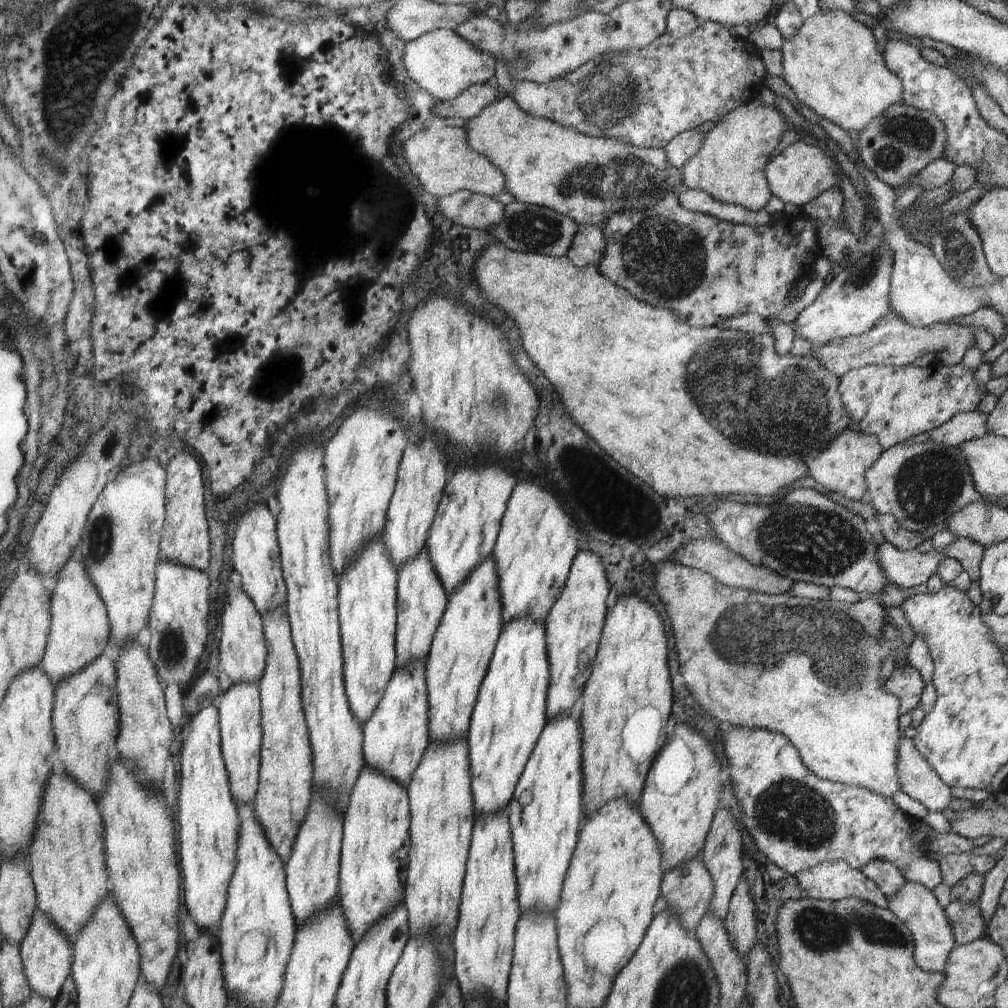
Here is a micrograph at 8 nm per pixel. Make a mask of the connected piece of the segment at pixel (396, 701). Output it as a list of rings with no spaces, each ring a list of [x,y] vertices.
[[[428,655],[401,668],[395,668],[395,674],[383,694],[383,700],[363,726],[363,752],[366,764],[369,764],[369,768],[379,770],[381,774],[401,782],[407,789],[431,742],[431,714],[427,690],[429,657]]]

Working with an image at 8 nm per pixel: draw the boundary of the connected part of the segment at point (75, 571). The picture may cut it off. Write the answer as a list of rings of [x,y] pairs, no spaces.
[[[78,550],[74,551],[69,562],[59,572],[52,592],[52,624],[47,642],[46,654],[40,666],[47,672],[53,686],[87,668],[99,656],[108,653],[111,645],[111,620],[107,604],[99,594],[99,588],[89,578],[85,564],[81,562]]]

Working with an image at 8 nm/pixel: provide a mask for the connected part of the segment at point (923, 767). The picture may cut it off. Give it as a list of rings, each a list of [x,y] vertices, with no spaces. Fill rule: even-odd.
[[[902,736],[897,740],[897,780],[901,791],[927,811],[941,813],[952,798],[950,789],[912,745],[909,738]]]

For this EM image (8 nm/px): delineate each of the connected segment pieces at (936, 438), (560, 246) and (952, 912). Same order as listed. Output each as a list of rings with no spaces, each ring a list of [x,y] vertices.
[[[979,410],[955,414],[943,425],[933,428],[924,439],[947,446],[956,446],[973,438],[981,438],[988,433],[986,418],[987,416]]]
[[[518,201],[508,204],[506,208],[505,220],[497,226],[487,228],[487,232],[491,232],[497,240],[501,238],[503,242],[507,242],[507,247],[511,250],[565,257],[570,248],[573,248],[573,240],[579,230],[579,224],[573,218],[546,207]]]
[[[949,902],[944,908],[944,914],[950,923],[955,945],[969,944],[985,936],[985,922],[976,904]]]

